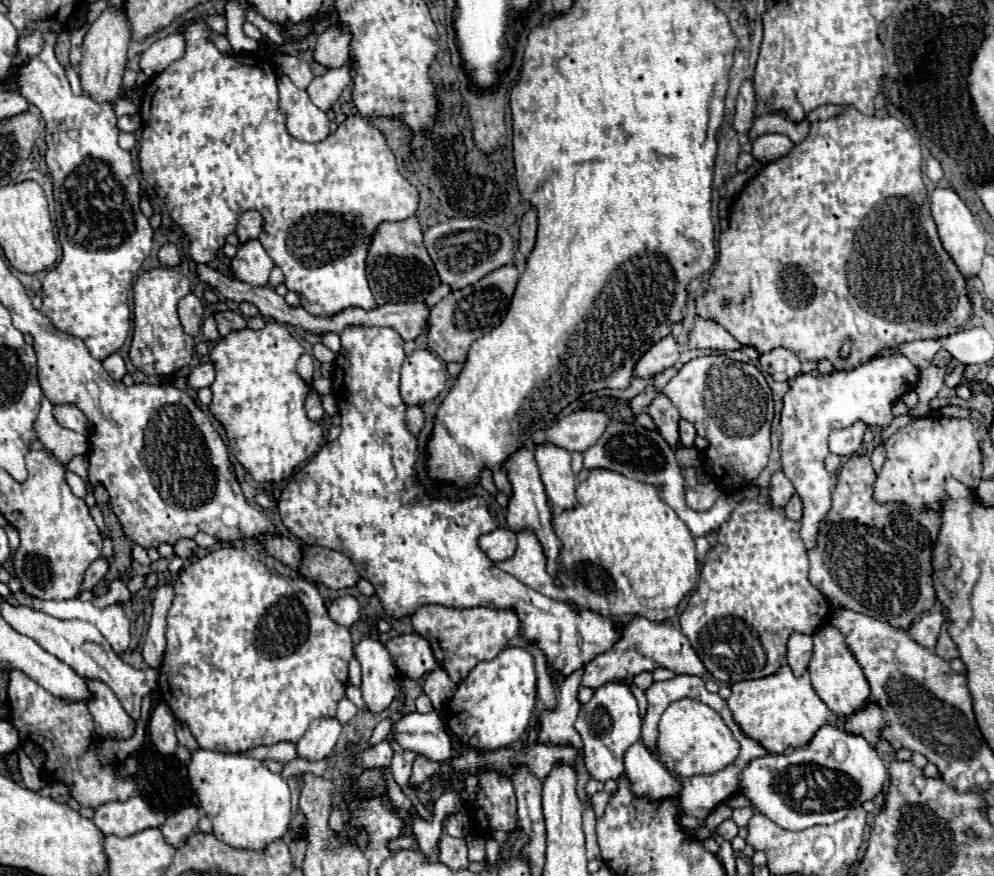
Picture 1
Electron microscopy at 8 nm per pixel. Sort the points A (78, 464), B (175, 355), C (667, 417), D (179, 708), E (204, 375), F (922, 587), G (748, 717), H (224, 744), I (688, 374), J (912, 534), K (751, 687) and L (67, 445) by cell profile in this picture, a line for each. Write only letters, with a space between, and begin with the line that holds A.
A
B
C
D H
E
F J
G K
I
L

